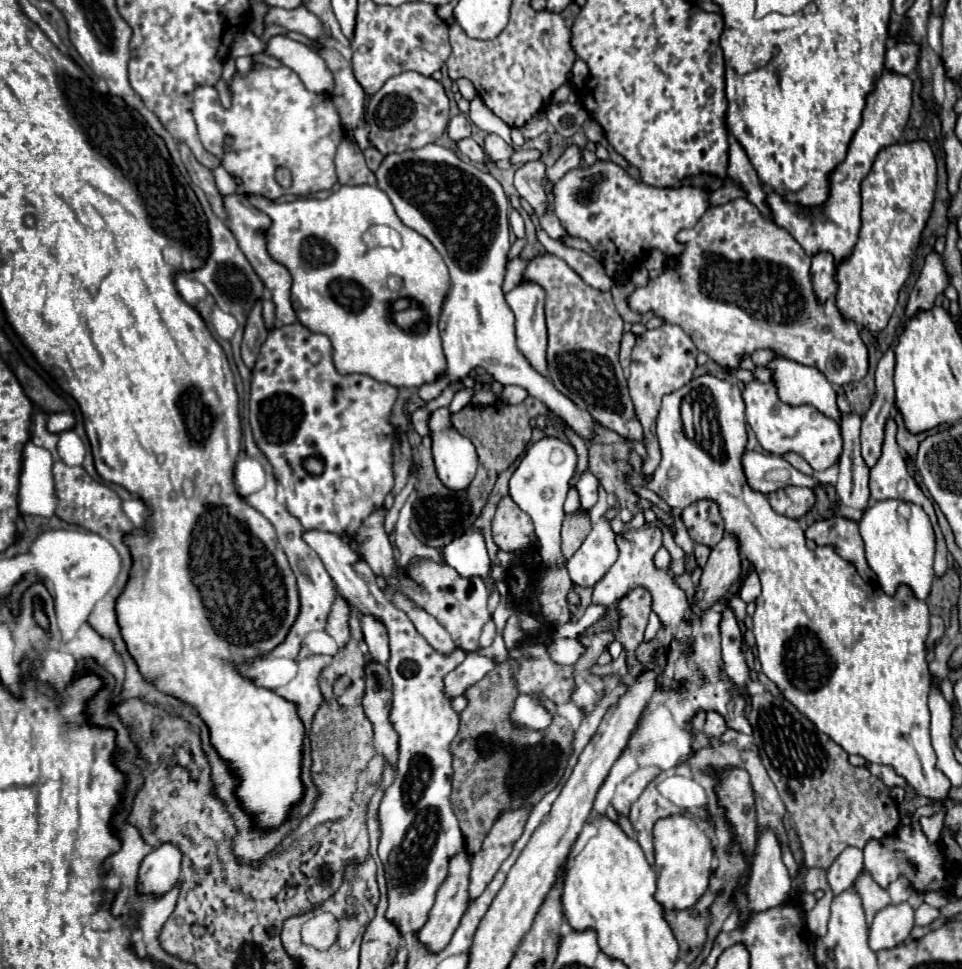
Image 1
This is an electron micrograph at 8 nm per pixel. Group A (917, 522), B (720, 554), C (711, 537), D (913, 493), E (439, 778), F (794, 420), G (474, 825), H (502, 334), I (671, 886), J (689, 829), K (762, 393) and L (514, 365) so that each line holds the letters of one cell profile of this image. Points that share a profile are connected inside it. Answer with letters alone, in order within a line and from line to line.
A
B
C
D
E
F K
G
H L
I J

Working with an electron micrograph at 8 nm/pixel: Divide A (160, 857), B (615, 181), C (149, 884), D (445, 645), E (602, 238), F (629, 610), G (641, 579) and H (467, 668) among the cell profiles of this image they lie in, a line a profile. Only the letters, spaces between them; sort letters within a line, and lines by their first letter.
A C
B E
D
F
G
H

